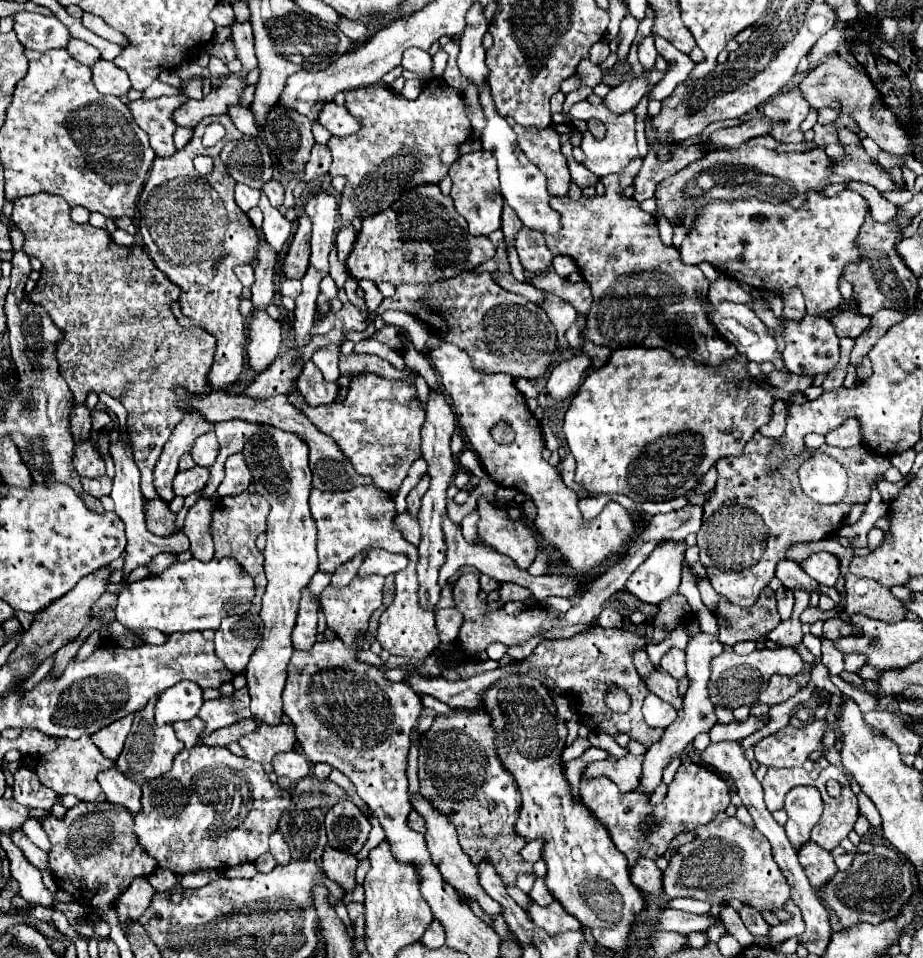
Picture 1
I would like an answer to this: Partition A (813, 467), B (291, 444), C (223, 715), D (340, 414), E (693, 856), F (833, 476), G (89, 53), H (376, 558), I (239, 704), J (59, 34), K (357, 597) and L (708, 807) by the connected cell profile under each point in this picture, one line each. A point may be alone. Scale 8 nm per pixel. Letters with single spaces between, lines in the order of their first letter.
A F
B
C I
D
E
G
H
J
K
L

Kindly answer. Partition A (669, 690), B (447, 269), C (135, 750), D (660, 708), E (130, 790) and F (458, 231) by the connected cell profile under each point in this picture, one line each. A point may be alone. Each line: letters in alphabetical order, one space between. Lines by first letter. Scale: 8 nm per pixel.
A
B F
C
D
E

